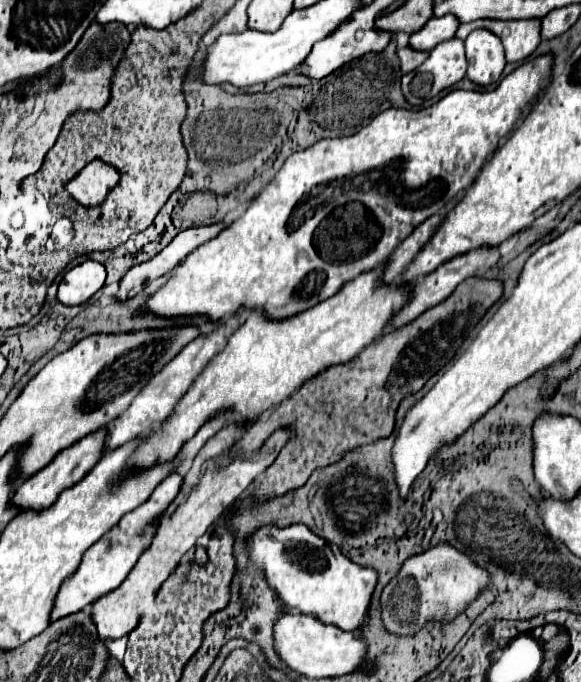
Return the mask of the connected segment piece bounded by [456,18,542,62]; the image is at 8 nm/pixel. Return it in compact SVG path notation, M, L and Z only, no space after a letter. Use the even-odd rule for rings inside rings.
M540 18L530 20L476 20L470 24L462 24L456 32L456 38L466 40L466 36L476 28L488 28L492 30L506 48L506 60L518 62L530 56L538 44L540 44Z

